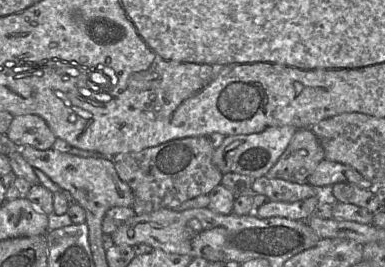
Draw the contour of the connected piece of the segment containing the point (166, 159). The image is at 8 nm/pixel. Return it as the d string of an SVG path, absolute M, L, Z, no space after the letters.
M206 136L173 139L138 152L120 153L112 163L119 178L132 190L133 210L142 215L160 209L176 209L185 201L209 194L221 184L222 172L213 163L215 148Z

